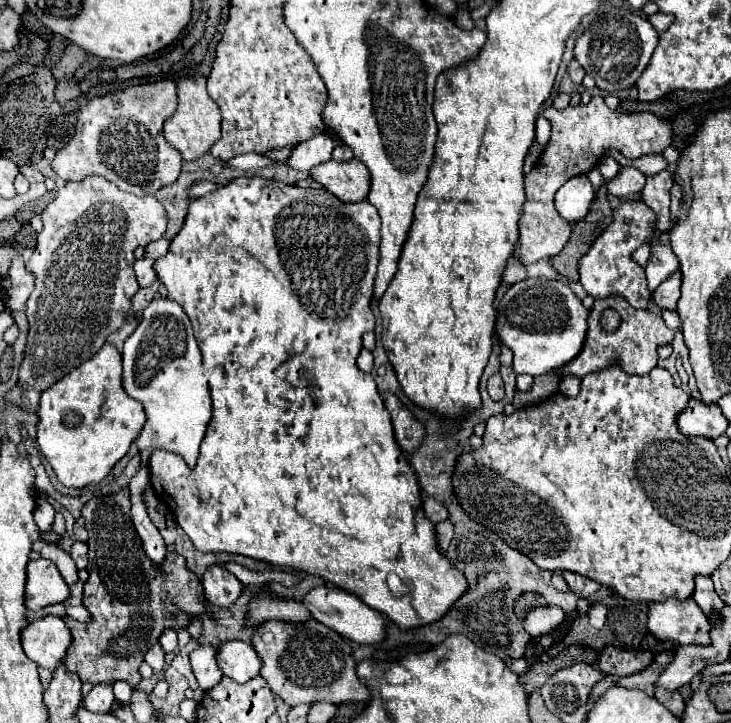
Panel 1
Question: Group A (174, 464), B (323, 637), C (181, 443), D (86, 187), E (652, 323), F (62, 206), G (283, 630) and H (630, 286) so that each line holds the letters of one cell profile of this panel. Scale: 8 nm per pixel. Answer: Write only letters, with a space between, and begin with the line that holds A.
A
B G
C
D F
E
H

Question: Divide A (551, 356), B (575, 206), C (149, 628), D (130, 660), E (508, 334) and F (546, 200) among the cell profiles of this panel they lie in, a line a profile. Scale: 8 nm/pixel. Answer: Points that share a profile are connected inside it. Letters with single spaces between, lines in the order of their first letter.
A E
B
C D
F

